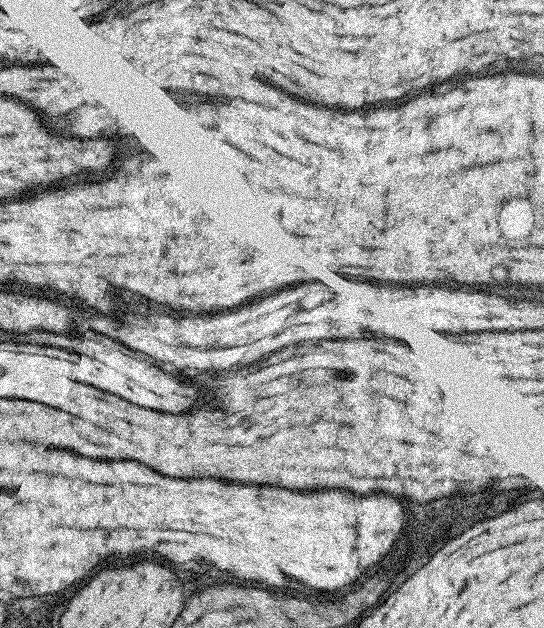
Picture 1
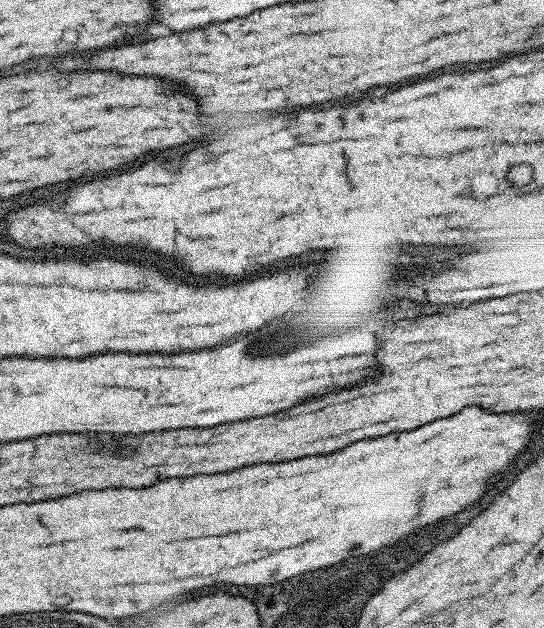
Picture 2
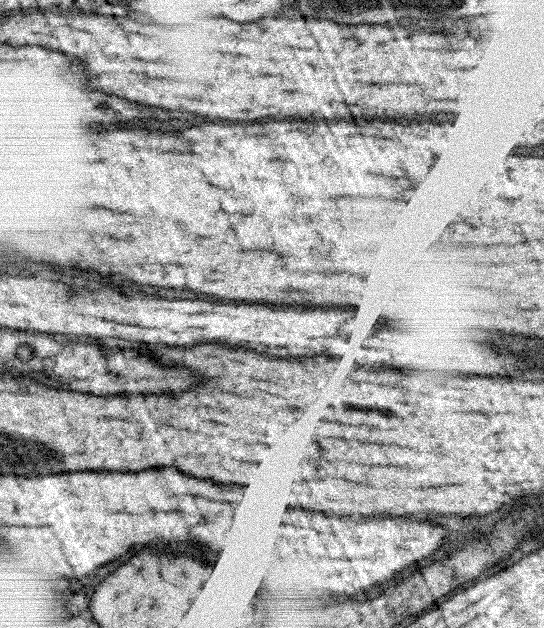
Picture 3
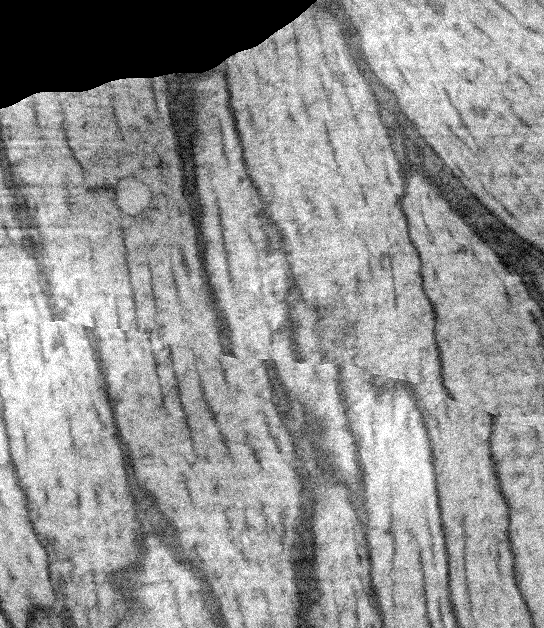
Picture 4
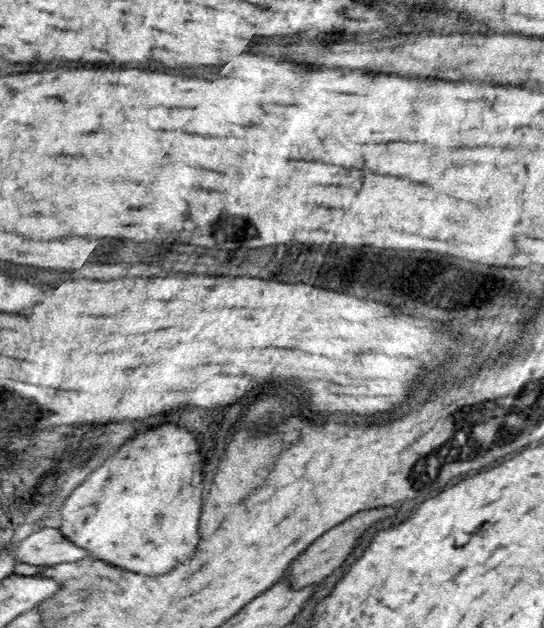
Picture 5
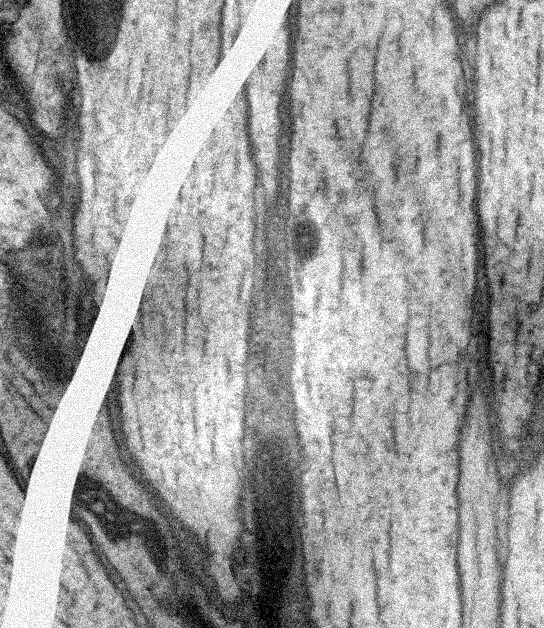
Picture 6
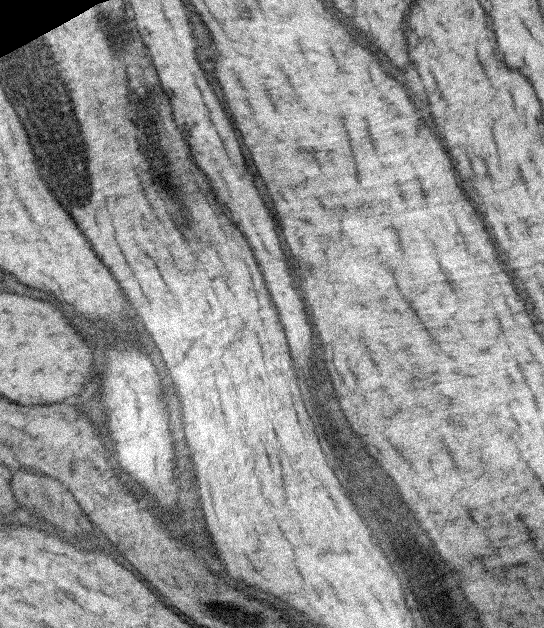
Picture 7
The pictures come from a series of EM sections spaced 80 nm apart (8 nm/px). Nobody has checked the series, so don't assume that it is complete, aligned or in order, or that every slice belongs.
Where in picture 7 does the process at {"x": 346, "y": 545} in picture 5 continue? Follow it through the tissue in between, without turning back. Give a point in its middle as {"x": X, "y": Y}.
{"x": 51, "y": 502}

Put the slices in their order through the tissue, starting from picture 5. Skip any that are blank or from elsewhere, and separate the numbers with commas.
5, 6, 7, 3, 1, 4, 2

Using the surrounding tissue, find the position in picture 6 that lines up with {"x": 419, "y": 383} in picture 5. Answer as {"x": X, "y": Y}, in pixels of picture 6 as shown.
{"x": 178, "y": 475}

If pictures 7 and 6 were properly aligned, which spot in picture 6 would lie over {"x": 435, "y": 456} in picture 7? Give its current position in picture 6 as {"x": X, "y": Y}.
{"x": 338, "y": 454}

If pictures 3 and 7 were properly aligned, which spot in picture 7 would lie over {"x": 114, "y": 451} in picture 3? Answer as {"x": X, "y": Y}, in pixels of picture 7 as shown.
{"x": 108, "y": 235}

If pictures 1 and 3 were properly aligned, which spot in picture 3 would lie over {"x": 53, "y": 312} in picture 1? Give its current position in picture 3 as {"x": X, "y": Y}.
{"x": 99, "y": 290}

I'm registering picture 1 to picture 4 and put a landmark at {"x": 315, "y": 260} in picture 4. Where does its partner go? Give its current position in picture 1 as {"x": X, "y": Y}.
{"x": 397, "y": 368}

